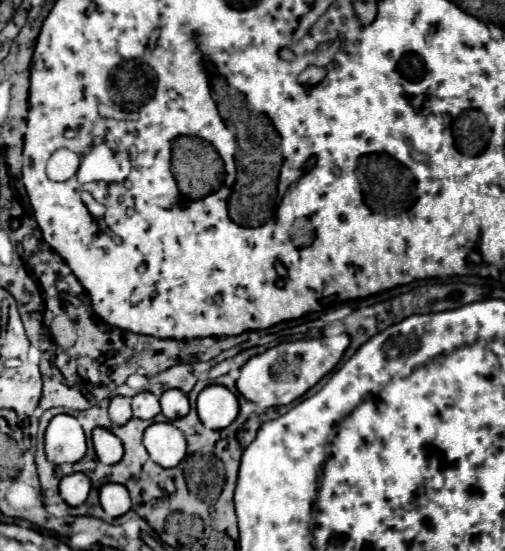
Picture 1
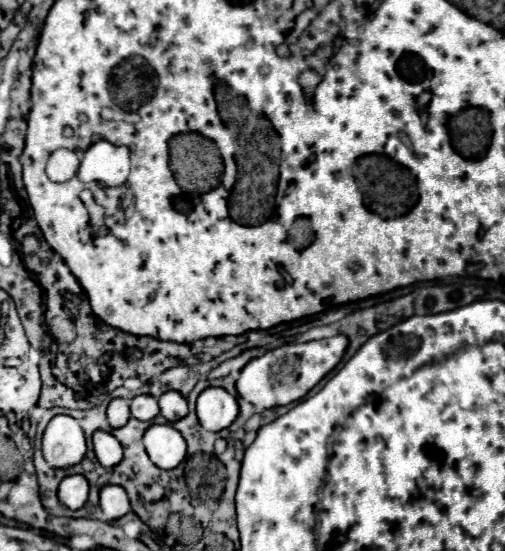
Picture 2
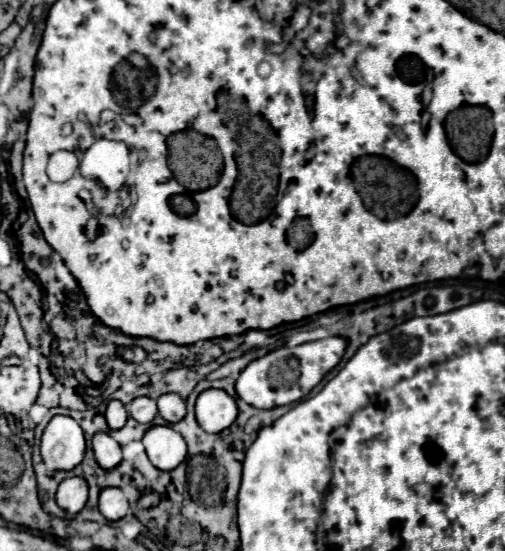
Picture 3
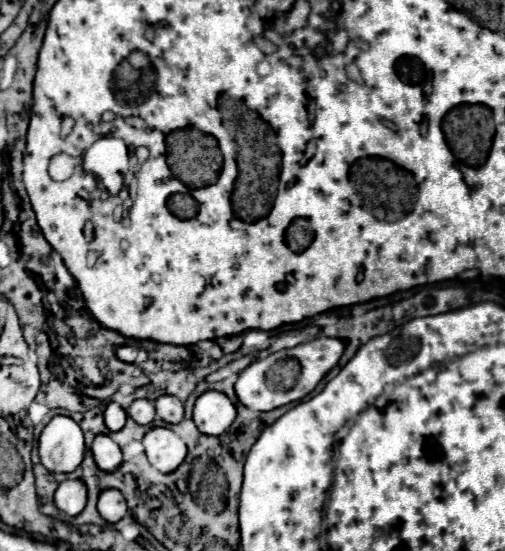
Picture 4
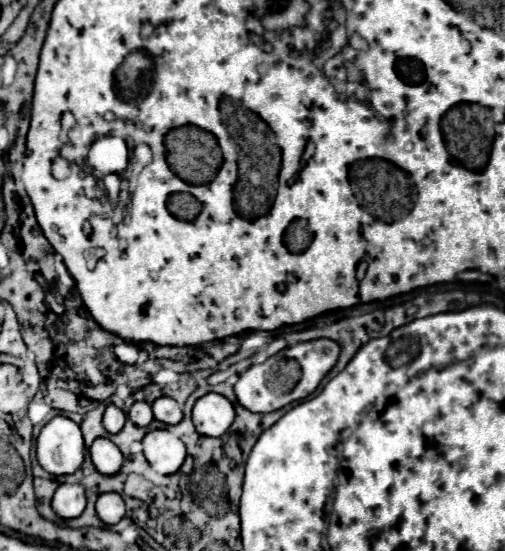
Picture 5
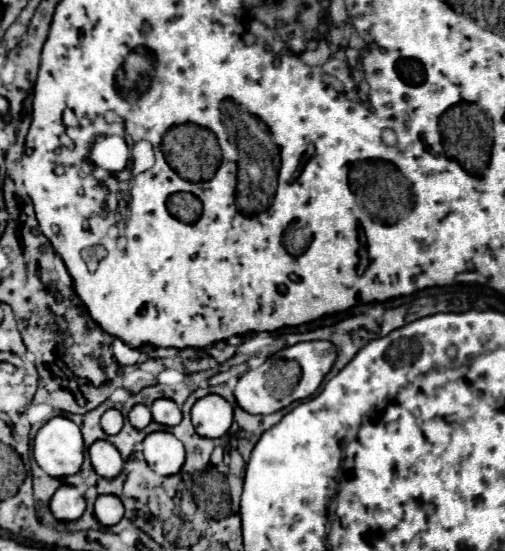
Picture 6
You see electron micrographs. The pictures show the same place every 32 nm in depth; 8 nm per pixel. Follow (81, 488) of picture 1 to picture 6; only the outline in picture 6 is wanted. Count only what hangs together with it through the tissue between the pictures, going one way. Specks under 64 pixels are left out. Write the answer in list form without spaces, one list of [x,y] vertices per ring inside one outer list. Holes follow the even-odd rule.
[[[60,486],[56,490],[56,494],[52,496],[50,500],[50,510],[52,514],[62,520],[62,522],[72,522],[72,520],[78,520],[82,516],[86,508],[86,502],[84,502],[84,494],[76,488],[76,486]]]

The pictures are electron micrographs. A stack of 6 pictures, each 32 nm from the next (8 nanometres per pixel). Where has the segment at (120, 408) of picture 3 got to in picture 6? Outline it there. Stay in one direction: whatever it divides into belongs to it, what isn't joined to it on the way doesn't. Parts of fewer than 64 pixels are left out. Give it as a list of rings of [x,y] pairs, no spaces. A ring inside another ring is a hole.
[[[110,408],[110,410],[106,410],[106,412],[102,414],[100,426],[102,426],[102,430],[104,430],[108,436],[118,434],[118,432],[122,430],[122,424],[124,424],[124,418],[122,418],[122,414],[120,414],[118,410]]]

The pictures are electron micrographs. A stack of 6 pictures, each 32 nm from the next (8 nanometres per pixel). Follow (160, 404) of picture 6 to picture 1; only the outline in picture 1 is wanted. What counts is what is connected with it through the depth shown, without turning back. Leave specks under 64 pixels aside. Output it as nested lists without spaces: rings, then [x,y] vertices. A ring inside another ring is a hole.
[[[168,390],[160,396],[160,408],[168,420],[176,420],[176,418],[182,418],[188,414],[190,404],[188,404],[188,398],[184,392]]]

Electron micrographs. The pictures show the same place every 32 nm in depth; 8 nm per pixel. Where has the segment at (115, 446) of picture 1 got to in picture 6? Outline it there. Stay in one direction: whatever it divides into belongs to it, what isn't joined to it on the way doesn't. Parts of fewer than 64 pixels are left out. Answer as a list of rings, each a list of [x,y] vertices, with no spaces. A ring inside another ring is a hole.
[[[96,440],[90,446],[90,460],[94,466],[94,472],[102,478],[116,478],[122,472],[124,460],[120,452],[106,440]]]

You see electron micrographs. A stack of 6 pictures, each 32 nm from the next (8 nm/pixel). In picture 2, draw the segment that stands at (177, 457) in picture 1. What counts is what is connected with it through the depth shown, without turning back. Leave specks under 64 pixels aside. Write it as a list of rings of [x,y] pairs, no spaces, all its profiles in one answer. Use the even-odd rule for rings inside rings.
[[[152,424],[142,442],[150,460],[162,470],[172,470],[186,458],[186,442],[170,424]]]

